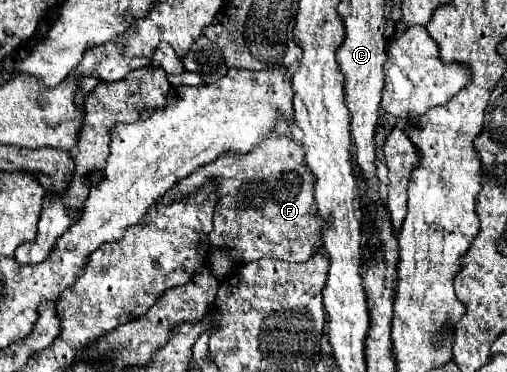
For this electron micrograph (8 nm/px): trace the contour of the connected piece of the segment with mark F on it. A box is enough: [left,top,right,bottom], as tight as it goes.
[159,138,325,266]

